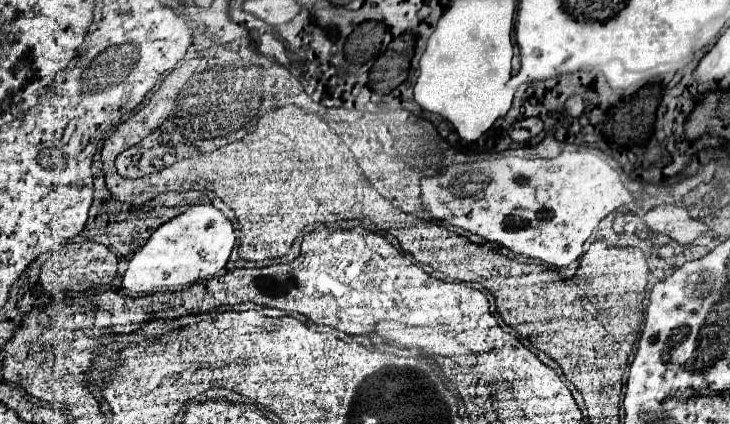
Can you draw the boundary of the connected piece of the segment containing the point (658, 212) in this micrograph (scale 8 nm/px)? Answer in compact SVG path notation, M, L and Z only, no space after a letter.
M668 204L656 206L650 212L646 212L644 222L652 232L664 234L676 240L678 244L690 244L692 240L710 230L706 222L692 218L686 208L668 206Z

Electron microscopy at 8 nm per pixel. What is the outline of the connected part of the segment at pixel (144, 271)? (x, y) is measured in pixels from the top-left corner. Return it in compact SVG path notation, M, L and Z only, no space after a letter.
M212 204L190 206L154 230L150 240L140 246L128 260L128 270L122 276L122 288L128 292L156 292L158 288L188 288L194 282L214 278L224 270L230 252L236 244L236 230L222 210Z

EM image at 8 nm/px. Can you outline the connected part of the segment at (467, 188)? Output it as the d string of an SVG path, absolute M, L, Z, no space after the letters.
M562 152L552 160L526 160L508 156L452 166L438 176L422 178L420 202L424 210L438 222L472 232L492 244L512 250L516 256L526 256L554 268L564 268L582 256L582 246L598 222L620 206L632 202L632 194L622 186L618 172L596 154Z

